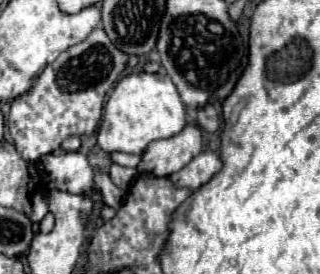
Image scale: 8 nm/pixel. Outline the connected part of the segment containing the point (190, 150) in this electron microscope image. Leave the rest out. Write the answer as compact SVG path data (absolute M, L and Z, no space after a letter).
M187 125L179 135L173 135L173 139L151 143L141 153L137 171L157 177L171 175L183 169L195 155L201 153L201 149L203 149L201 129L197 125Z

